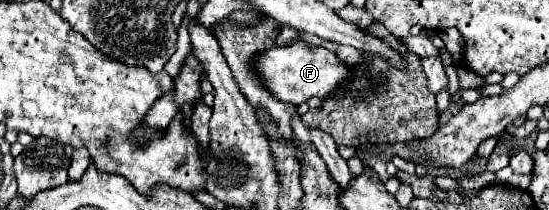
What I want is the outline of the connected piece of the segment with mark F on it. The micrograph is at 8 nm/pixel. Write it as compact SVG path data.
M295 40L295 44L285 44L283 48L271 48L271 52L263 52L263 56L255 60L255 72L259 72L259 80L267 84L267 92L271 92L277 100L293 106L307 102L311 96L331 96L347 78L347 66L333 52L321 46L309 46L303 40Z

